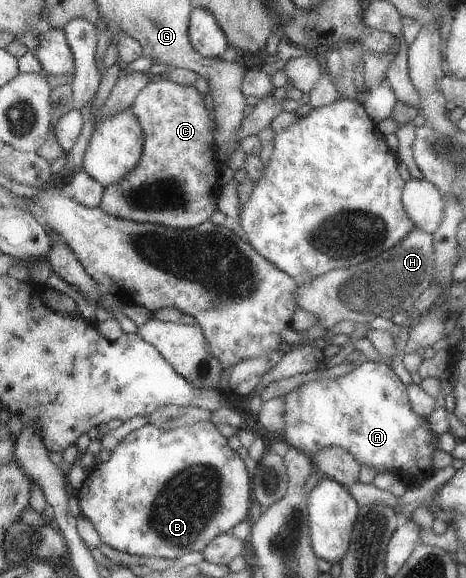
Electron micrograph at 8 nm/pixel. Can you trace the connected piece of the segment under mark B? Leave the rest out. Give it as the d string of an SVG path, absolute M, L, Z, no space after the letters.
M198 421L172 430L166 430L151 423L145 424L123 438L112 451L110 459L99 466L93 467L89 474L89 479L85 481L83 487L77 493L80 496L83 515L95 525L103 543L107 543L119 551L139 556L166 557L178 561L185 553L201 552L213 539L219 536L219 533L225 533L233 525L241 523L247 517L249 505L251 505L251 487L249 487L249 479L247 479L247 467L245 467L243 459L233 451L232 447L227 445L227 439L221 435L215 424L210 421Z

